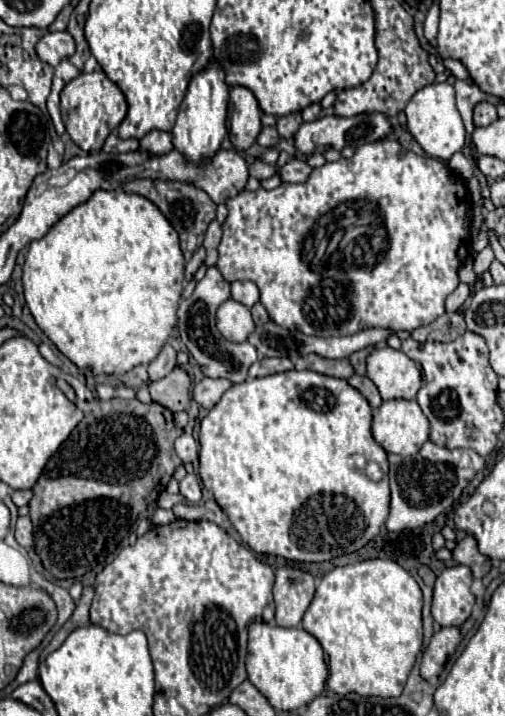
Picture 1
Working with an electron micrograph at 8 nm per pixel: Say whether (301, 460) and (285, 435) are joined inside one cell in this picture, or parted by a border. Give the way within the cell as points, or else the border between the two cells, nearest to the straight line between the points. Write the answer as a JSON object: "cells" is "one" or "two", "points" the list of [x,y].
{"cells":"one","points":[[293,446]]}

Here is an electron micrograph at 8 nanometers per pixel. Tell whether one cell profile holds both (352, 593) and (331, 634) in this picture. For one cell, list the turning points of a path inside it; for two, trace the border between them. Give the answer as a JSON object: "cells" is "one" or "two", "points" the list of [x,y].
{"cells":"one","points":[[346,601],[324,618]]}

